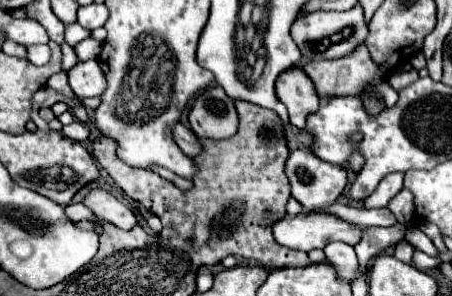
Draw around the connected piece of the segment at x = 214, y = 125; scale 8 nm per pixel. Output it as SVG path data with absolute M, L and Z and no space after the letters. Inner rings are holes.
M211 86L195 98L189 110L189 124L197 136L231 138L239 126L235 102L227 98L221 86Z

